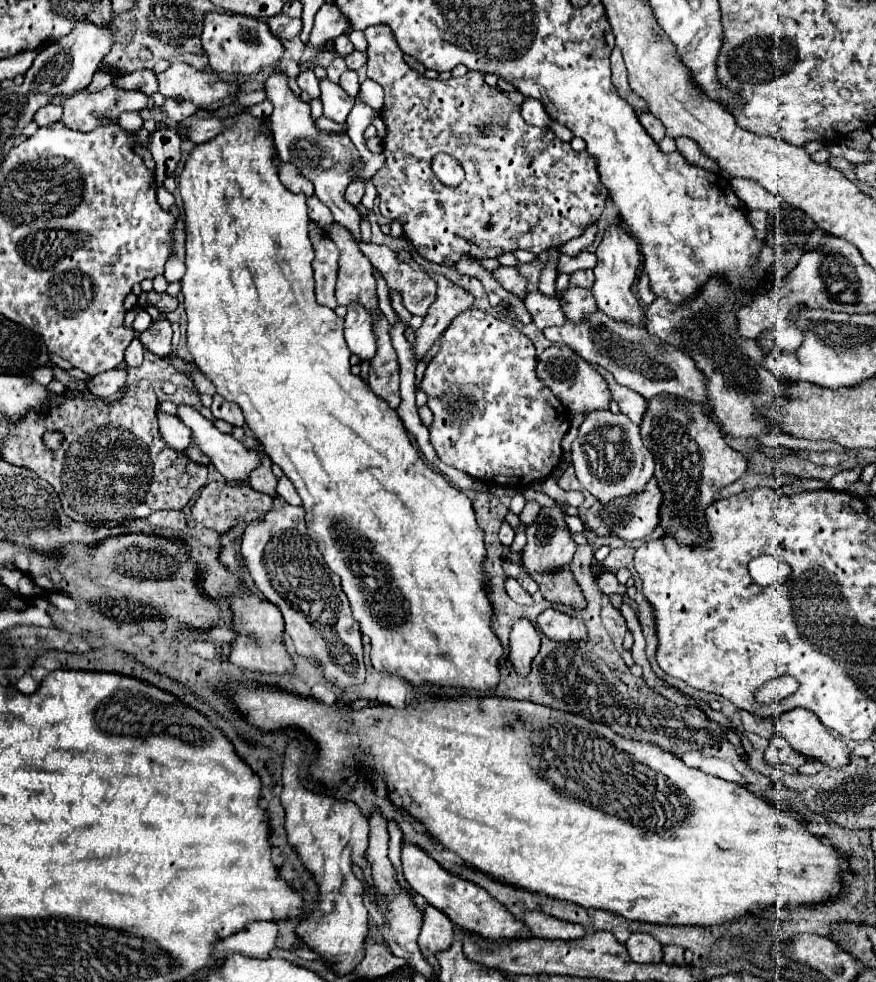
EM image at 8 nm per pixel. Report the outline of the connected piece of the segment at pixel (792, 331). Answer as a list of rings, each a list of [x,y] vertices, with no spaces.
[[[782,319],[768,333],[762,333],[758,337],[758,343],[762,345],[762,349],[766,353],[772,349],[778,349],[778,347],[782,347],[790,353],[796,353],[796,349],[802,343],[802,331],[796,327],[796,323],[792,319]]]

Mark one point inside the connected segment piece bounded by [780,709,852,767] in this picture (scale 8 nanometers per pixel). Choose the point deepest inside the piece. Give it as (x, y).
(803, 731)

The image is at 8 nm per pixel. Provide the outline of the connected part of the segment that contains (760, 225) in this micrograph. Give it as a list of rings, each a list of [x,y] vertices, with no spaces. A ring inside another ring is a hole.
[[[748,211],[748,219],[750,219],[750,225],[754,225],[754,231],[760,233],[760,241],[766,239],[766,217],[768,213],[766,211]]]

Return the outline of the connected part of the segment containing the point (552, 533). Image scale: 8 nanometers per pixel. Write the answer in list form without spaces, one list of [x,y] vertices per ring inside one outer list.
[[[560,507],[542,509],[536,523],[526,529],[526,547],[522,549],[522,567],[528,573],[554,573],[572,563],[572,555],[576,551],[576,543],[570,537],[570,531],[564,523],[564,511]]]

